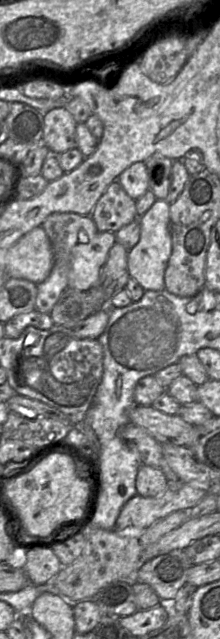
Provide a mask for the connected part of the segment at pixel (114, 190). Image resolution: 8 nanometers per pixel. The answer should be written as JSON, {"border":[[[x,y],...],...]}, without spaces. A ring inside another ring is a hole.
{"border":[[[118,181],[112,182],[106,188],[91,212],[91,218],[99,230],[113,233],[138,217],[135,200]]]}

